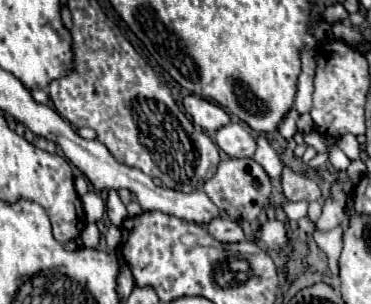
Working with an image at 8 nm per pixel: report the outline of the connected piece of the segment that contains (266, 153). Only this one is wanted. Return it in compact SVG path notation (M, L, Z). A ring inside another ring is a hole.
M259 134L259 136L255 138L255 142L257 142L257 150L255 150L255 154L253 154L253 160L259 162L259 164L265 168L265 172L269 174L269 178L281 178L283 164L281 164L281 160L279 160L277 152L271 148L267 136L265 136L265 134Z

